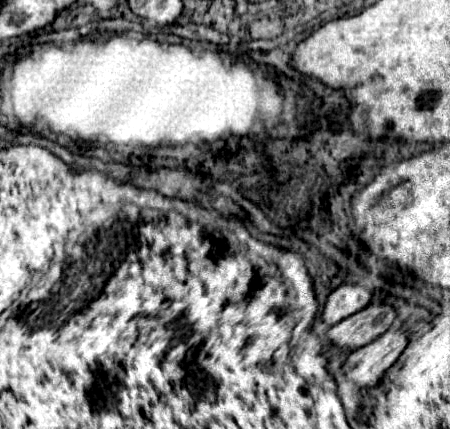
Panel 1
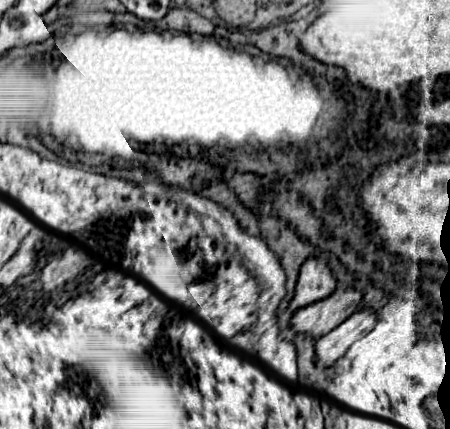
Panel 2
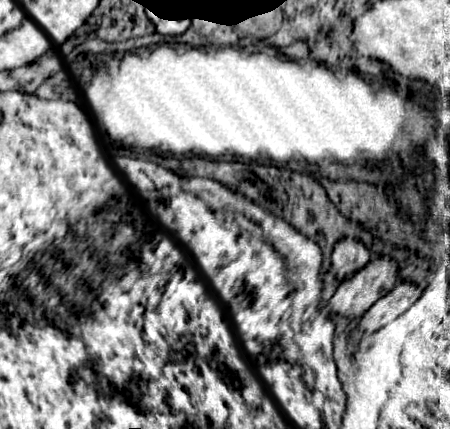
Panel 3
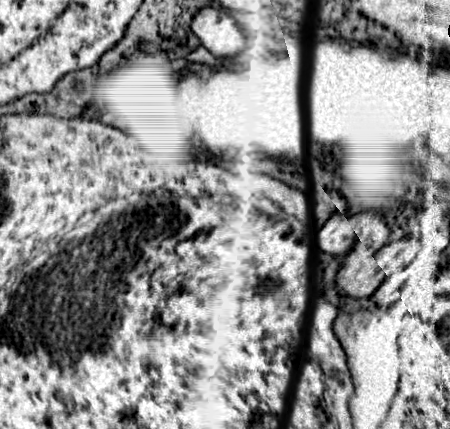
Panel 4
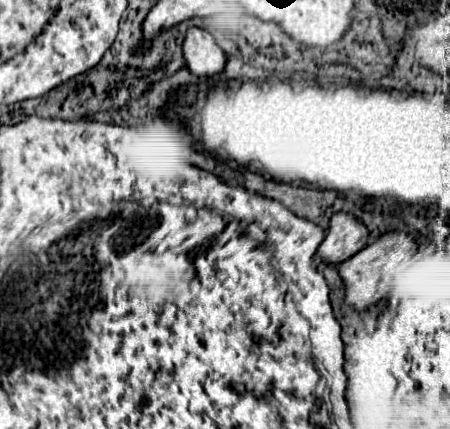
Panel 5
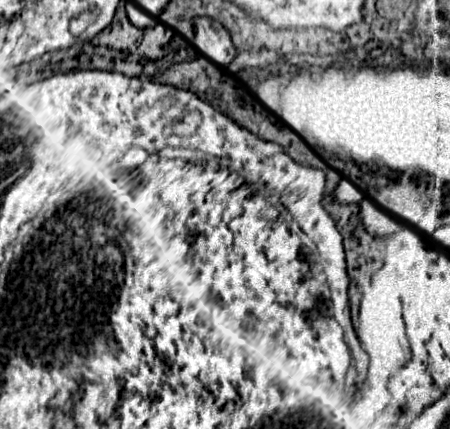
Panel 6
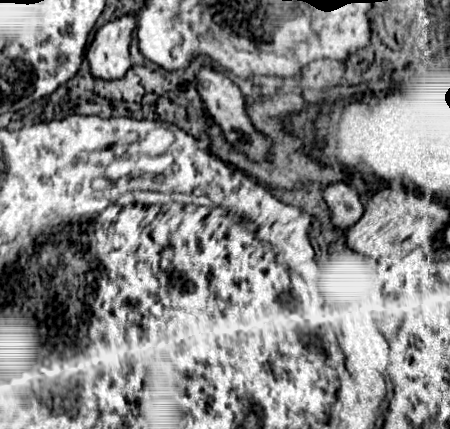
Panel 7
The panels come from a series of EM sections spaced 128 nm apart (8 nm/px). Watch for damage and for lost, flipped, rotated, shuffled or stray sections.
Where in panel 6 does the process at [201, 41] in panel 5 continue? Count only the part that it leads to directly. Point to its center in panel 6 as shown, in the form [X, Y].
[214, 44]

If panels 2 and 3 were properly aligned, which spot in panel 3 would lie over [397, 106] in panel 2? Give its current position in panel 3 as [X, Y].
[415, 110]

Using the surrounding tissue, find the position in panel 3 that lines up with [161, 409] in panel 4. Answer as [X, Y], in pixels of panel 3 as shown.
[159, 378]

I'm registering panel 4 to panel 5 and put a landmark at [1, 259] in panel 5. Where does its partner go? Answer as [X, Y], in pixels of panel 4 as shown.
[22, 252]

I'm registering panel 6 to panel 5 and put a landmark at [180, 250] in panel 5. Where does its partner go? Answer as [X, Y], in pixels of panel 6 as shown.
[190, 209]

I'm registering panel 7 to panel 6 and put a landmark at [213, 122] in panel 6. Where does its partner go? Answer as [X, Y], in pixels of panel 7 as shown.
[187, 167]

